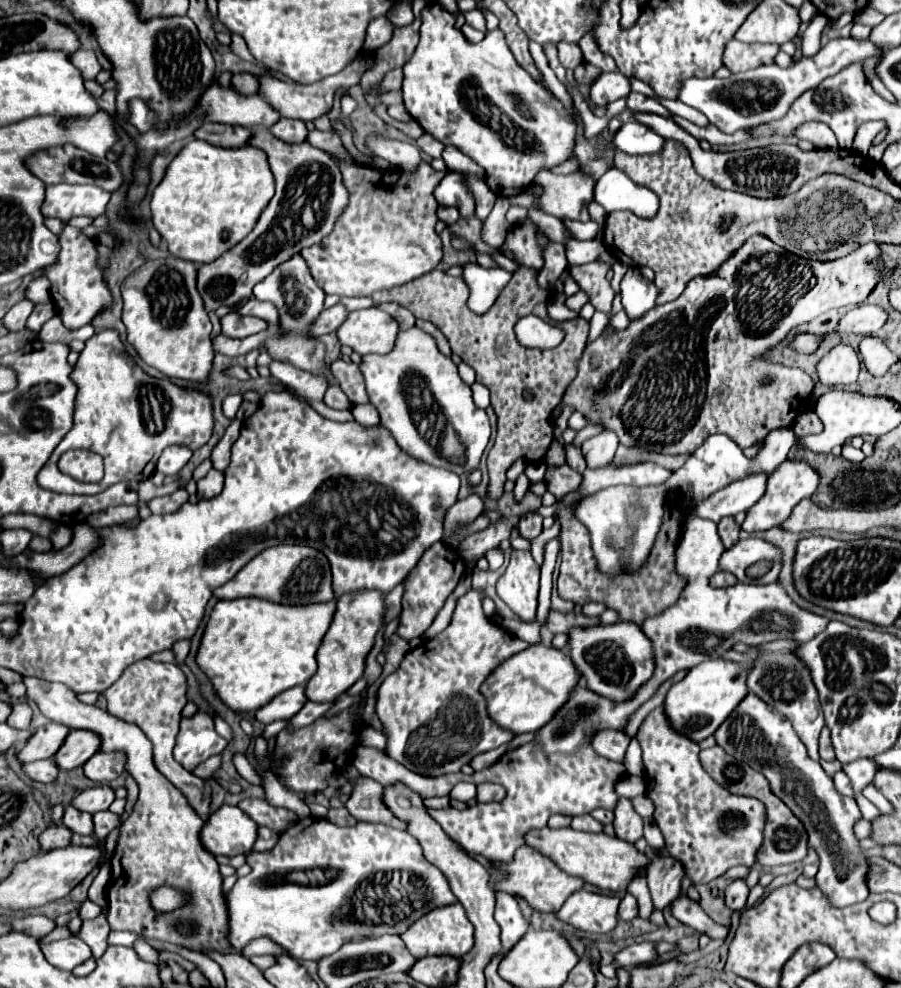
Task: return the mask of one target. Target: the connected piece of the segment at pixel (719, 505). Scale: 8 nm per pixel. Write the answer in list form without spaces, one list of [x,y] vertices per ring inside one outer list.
[[[764,472],[736,480],[734,484],[728,484],[726,488],[714,492],[714,496],[708,496],[706,500],[694,504],[688,510],[688,518],[698,516],[698,518],[708,518],[712,522],[718,522],[724,516],[736,516],[738,512],[748,510],[764,496],[766,480],[768,474]]]

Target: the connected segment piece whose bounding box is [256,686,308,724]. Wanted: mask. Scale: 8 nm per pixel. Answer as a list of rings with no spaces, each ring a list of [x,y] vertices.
[[[304,686],[298,688],[290,688],[282,694],[278,694],[270,704],[262,706],[256,712],[256,718],[262,724],[270,724],[276,720],[290,720],[294,714],[298,714],[302,710],[302,706],[308,702],[306,694],[304,694]]]

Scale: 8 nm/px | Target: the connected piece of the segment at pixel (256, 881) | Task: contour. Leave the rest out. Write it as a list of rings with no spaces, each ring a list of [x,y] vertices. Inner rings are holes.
[[[302,818],[296,826],[288,828],[276,848],[270,852],[252,852],[246,856],[246,862],[252,866],[252,872],[244,878],[238,878],[234,888],[224,894],[228,908],[228,942],[234,950],[242,950],[248,942],[256,938],[270,938],[278,946],[282,946],[296,960],[322,960],[334,954],[344,942],[360,942],[366,938],[380,936],[400,936],[402,928],[387,925],[366,926],[358,924],[350,916],[350,896],[354,896],[358,884],[366,880],[366,876],[374,876],[378,870],[416,870],[418,878],[424,882],[424,902],[434,902],[436,906],[424,906],[424,912],[434,908],[454,904],[456,896],[452,894],[446,876],[430,864],[418,840],[408,832],[390,828],[386,824],[370,824],[358,822],[356,826],[336,826],[326,818]],[[312,868],[332,868],[338,874],[318,886],[302,886],[292,882],[272,882],[270,874],[288,876],[296,870],[312,870]]]

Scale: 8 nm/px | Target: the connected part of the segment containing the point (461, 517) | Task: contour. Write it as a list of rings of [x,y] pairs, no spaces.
[[[470,494],[466,500],[458,500],[446,514],[444,538],[450,538],[460,522],[472,522],[484,510],[484,500],[478,494]]]

